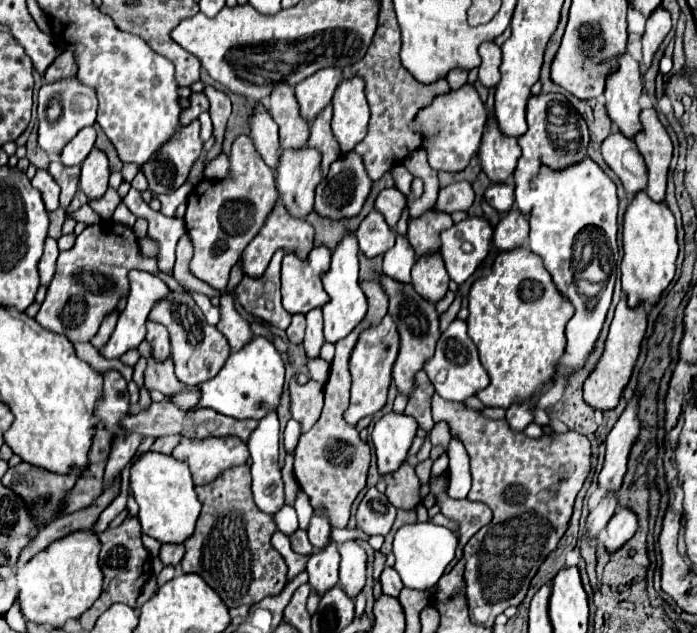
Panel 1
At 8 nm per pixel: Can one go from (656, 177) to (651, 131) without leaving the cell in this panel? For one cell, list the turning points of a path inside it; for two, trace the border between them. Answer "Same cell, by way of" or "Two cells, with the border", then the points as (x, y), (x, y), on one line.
Same cell, by way of (656, 154)

